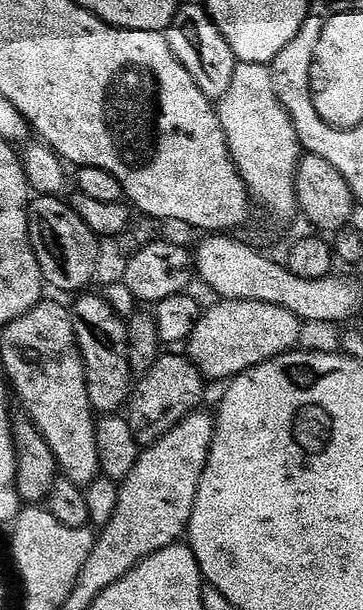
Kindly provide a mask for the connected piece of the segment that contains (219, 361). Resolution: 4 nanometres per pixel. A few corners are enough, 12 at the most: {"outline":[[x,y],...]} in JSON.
{"outline":[[221,298],[185,349],[204,379],[234,379],[301,340],[275,303]]}

